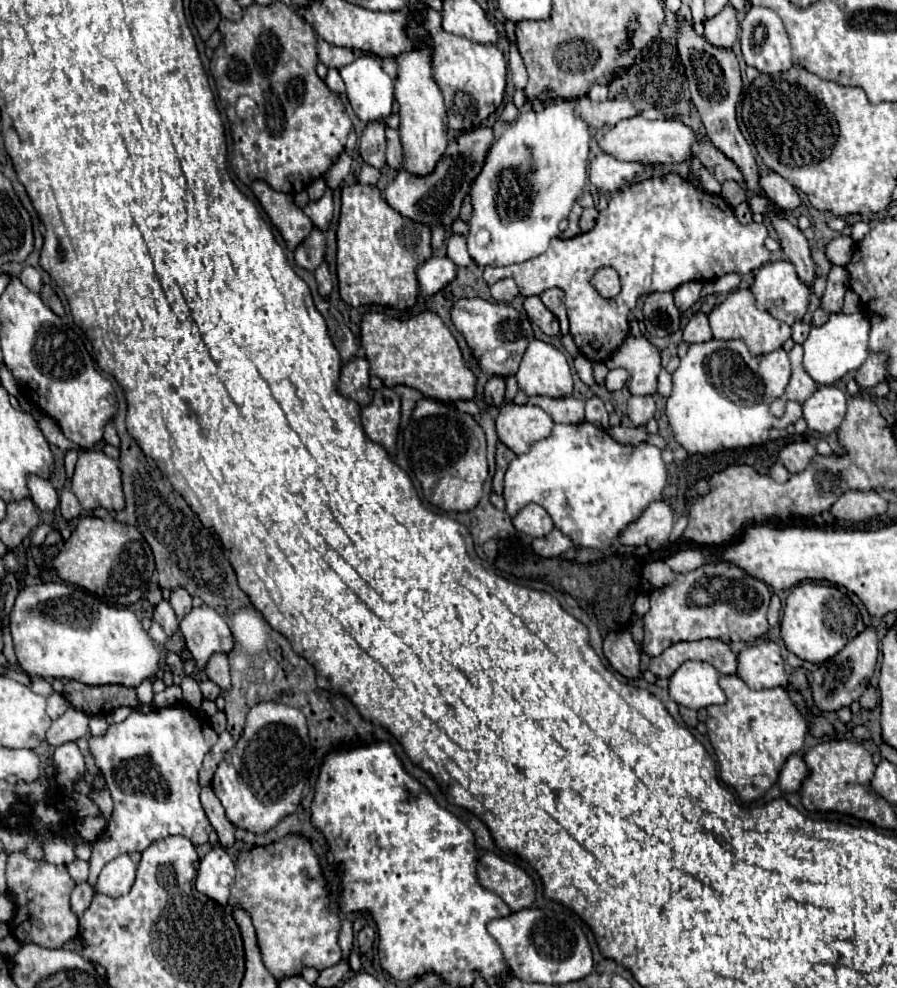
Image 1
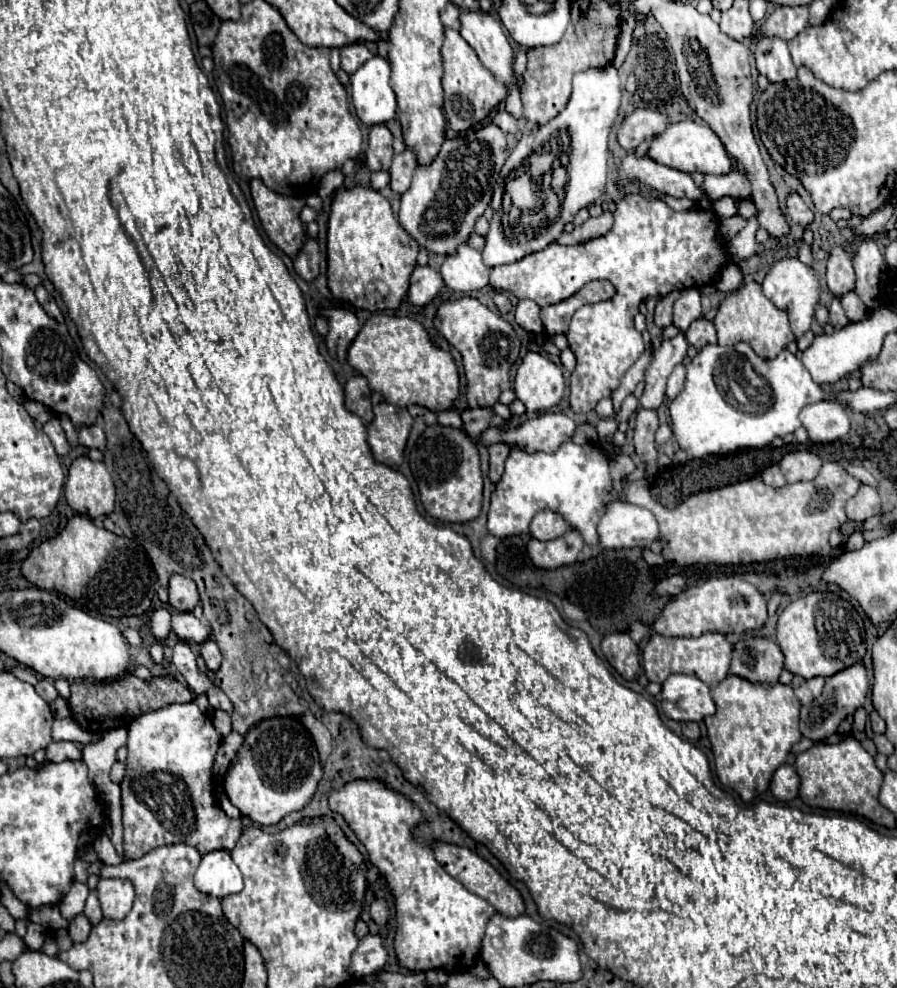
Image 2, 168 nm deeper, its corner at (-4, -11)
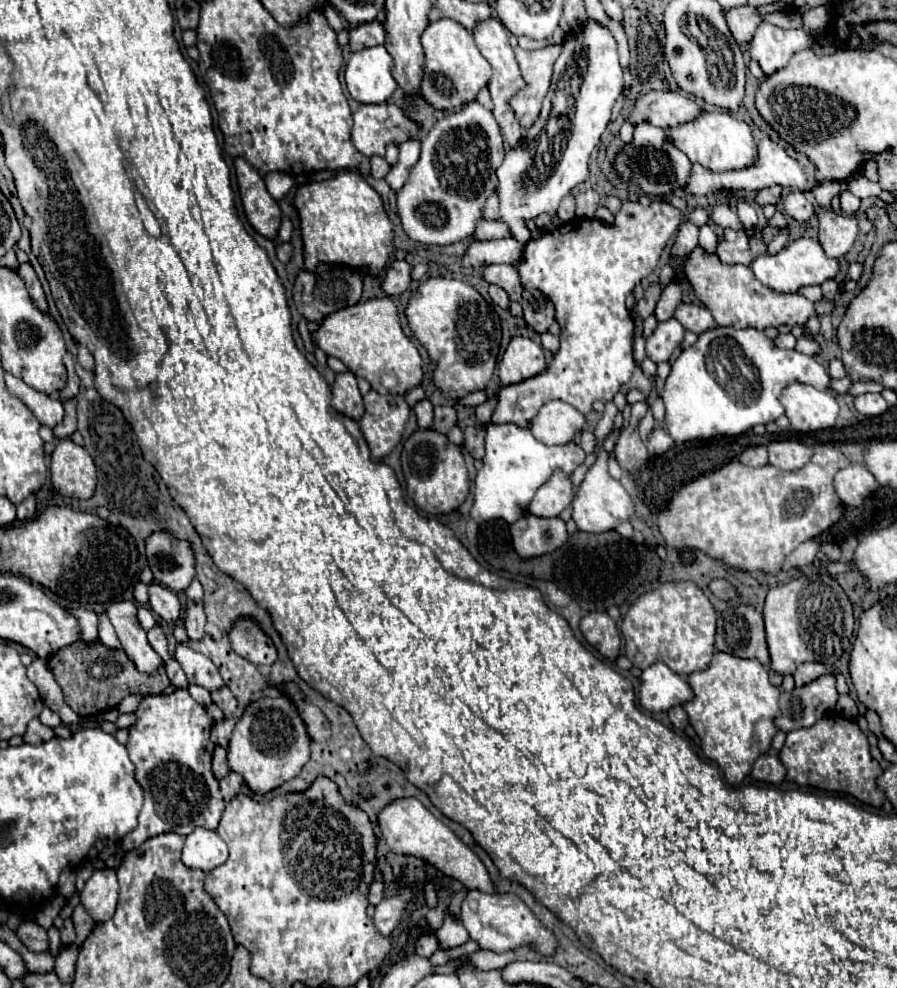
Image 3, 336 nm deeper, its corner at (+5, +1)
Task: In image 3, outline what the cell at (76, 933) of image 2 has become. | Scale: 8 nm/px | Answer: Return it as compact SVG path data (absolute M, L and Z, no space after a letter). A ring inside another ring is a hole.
M65 919L63 921L63 927L61 927L61 943L63 945L69 945L75 941L75 927L73 927L73 921L71 919Z

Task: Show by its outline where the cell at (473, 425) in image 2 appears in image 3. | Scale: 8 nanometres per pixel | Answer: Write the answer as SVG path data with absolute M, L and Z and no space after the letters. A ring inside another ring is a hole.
M451 405L435 407L433 429L437 429L439 433L449 433L453 425L457 425L457 411L455 411L455 407L451 407Z

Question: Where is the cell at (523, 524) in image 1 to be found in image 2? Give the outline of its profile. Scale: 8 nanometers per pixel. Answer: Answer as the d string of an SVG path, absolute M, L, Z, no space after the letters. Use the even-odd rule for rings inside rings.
M550 509L538 511L530 523L530 535L536 539L556 539L558 535L564 535L570 531L568 521Z

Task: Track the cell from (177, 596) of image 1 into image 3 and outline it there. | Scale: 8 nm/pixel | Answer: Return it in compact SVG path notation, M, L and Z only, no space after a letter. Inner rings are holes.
M153 533L147 539L147 559L155 581L171 591L185 591L195 577L189 545L169 533Z

